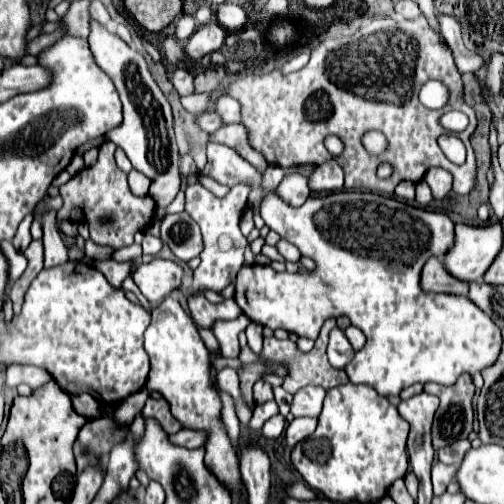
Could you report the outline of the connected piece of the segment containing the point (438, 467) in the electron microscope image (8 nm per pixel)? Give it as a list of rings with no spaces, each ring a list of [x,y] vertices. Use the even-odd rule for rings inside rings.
[[[434,462],[432,466],[432,484],[434,484],[434,494],[440,496],[446,492],[446,486],[456,478],[456,472],[458,472],[458,466],[448,466],[448,464],[442,464],[442,462]]]

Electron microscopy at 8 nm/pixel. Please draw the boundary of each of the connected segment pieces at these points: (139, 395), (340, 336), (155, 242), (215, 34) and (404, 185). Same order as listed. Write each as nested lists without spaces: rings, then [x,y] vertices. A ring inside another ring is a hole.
[[[144,388],[132,396],[128,396],[126,400],[120,402],[120,406],[116,408],[116,412],[112,412],[112,418],[118,422],[118,424],[130,424],[134,420],[134,416],[140,412],[140,408],[144,408],[144,402],[148,400],[150,392]]]
[[[334,328],[330,332],[330,344],[328,344],[328,358],[330,358],[330,364],[338,370],[344,370],[352,358],[354,358],[354,350],[348,342],[348,338],[344,336],[344,332],[340,328]]]
[[[144,234],[144,240],[142,240],[142,248],[144,248],[144,254],[152,254],[156,256],[160,250],[162,250],[162,240],[158,236],[152,236],[152,234]]]
[[[218,22],[206,24],[190,36],[190,40],[186,44],[186,54],[190,58],[200,58],[200,56],[212,54],[214,50],[220,50],[220,46],[224,44],[224,38],[226,38],[226,30]]]
[[[400,182],[394,191],[395,196],[400,196],[400,199],[406,202],[415,200],[415,184],[413,182]]]

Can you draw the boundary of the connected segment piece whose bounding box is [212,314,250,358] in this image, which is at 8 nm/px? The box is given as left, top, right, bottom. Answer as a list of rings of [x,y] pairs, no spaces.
[[[242,314],[236,320],[230,322],[216,322],[212,332],[220,342],[222,348],[222,356],[226,358],[238,358],[240,354],[240,342],[238,342],[238,334],[240,330],[246,330],[246,326],[250,324],[250,318],[246,314]]]

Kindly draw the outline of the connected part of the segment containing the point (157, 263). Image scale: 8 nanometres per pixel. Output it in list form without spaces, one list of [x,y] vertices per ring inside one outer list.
[[[154,258],[148,264],[138,264],[132,278],[150,304],[160,304],[182,286],[182,268],[176,262]]]

